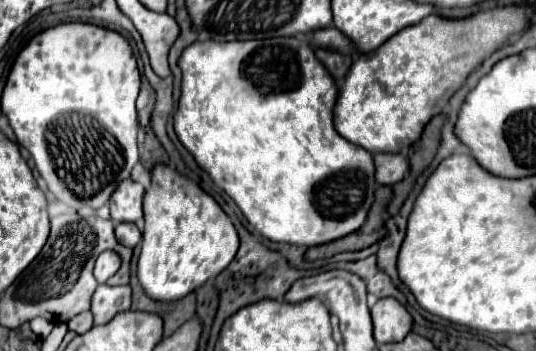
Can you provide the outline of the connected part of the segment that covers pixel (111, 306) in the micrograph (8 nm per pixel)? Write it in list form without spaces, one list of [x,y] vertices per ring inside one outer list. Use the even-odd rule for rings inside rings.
[[[100,284],[92,296],[92,314],[94,324],[106,324],[116,314],[126,312],[132,304],[132,288],[130,286],[106,286]]]

